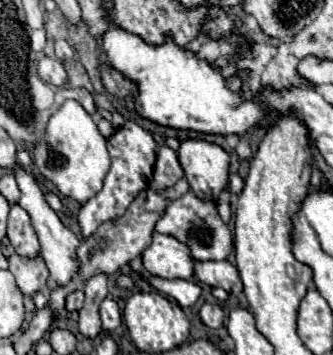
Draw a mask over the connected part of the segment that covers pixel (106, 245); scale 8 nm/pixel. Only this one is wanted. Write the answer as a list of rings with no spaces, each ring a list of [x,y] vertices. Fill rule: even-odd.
[[[186,178],[178,180],[178,182],[176,182],[172,188],[168,188],[164,194],[156,194],[156,192],[150,190],[150,188],[148,188],[148,190],[142,190],[142,192],[134,198],[134,202],[130,204],[130,208],[126,210],[126,214],[124,214],[122,218],[104,222],[104,224],[98,228],[98,232],[94,232],[92,236],[84,238],[82,244],[80,244],[80,248],[78,248],[78,252],[76,252],[76,254],[78,254],[78,270],[76,270],[76,274],[72,276],[72,280],[70,280],[68,284],[56,286],[56,288],[52,288],[52,292],[50,292],[48,306],[52,308],[54,320],[58,320],[58,318],[62,316],[62,310],[66,310],[66,296],[68,296],[70,292],[74,292],[74,290],[84,290],[84,284],[86,284],[88,278],[92,278],[92,276],[96,276],[96,274],[108,274],[108,276],[112,276],[112,274],[116,274],[118,270],[122,270],[124,266],[128,266],[130,260],[134,260],[136,256],[140,256],[142,250],[144,250],[144,248],[150,244],[150,240],[152,240],[154,224],[156,224],[158,216],[162,216],[162,208],[164,208],[170,200],[182,196],[182,194],[188,192],[188,190],[190,190],[190,186],[186,184]]]

